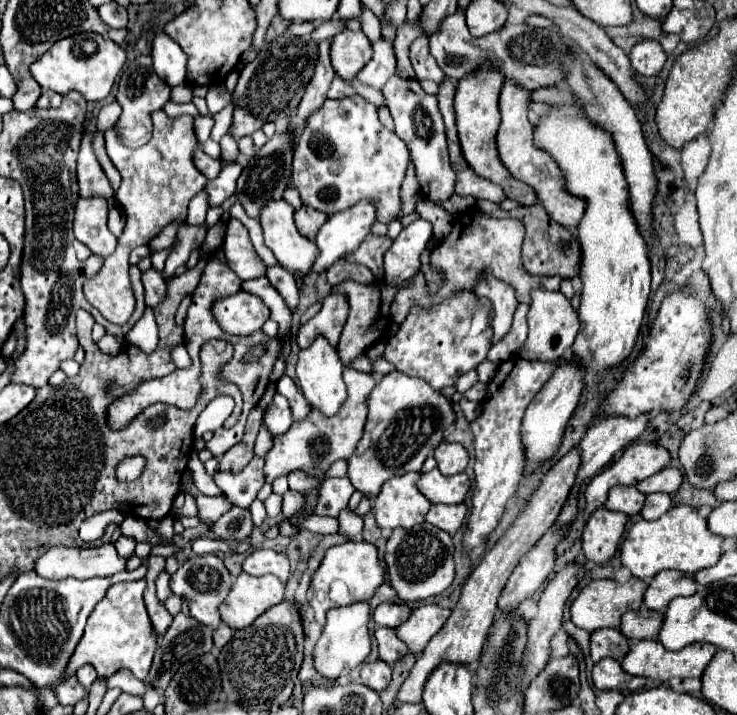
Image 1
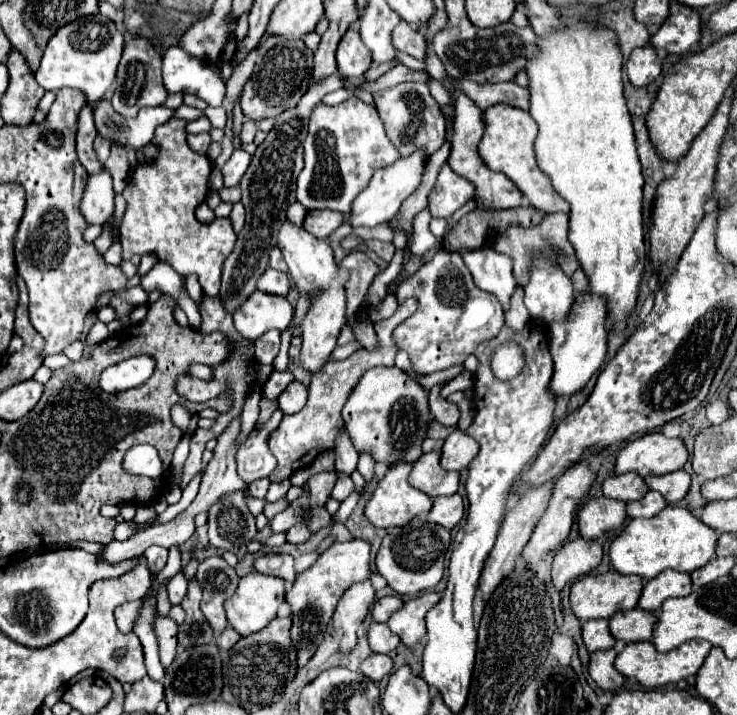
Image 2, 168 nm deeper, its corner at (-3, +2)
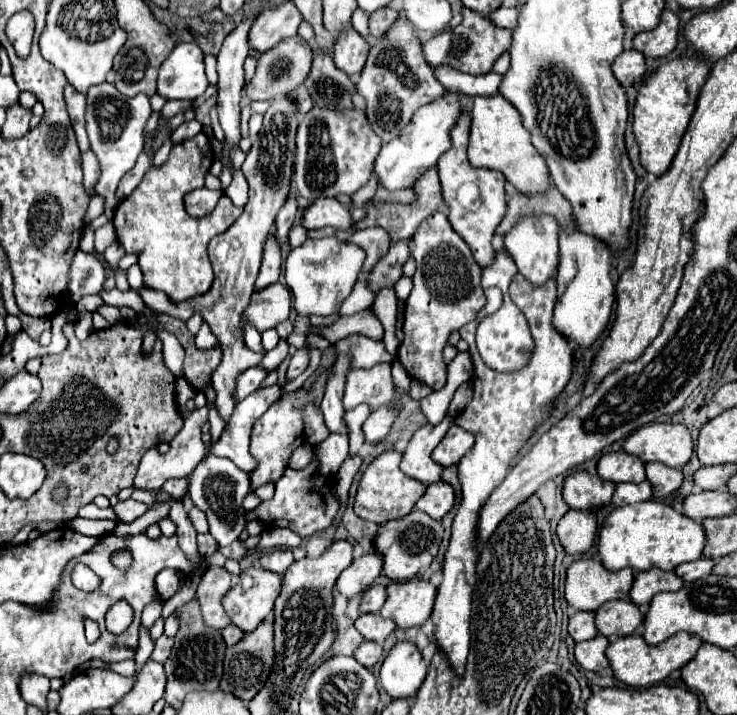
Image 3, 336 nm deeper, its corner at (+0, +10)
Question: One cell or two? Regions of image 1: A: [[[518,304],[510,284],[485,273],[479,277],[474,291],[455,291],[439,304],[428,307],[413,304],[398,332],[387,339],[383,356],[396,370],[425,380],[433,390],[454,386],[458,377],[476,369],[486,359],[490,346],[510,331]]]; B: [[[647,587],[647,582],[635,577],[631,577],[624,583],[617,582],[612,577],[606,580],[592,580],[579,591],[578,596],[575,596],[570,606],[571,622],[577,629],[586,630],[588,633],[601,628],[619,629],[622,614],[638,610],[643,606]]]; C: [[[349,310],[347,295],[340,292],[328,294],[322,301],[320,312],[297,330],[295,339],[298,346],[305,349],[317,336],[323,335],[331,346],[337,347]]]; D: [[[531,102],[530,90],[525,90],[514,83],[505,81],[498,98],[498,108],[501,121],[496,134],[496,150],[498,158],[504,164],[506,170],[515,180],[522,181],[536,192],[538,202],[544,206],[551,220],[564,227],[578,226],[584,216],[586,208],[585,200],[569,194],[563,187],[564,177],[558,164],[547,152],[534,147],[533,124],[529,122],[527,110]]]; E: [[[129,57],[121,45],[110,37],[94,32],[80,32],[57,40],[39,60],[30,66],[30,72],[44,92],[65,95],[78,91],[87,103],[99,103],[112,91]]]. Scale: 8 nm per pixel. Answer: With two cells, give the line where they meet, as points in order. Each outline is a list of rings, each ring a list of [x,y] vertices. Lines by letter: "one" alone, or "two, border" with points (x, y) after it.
A: two, border (472, 292), (490, 302), (492, 310), (490, 330), (493, 342)
B: one
C: one
D: one
E: one

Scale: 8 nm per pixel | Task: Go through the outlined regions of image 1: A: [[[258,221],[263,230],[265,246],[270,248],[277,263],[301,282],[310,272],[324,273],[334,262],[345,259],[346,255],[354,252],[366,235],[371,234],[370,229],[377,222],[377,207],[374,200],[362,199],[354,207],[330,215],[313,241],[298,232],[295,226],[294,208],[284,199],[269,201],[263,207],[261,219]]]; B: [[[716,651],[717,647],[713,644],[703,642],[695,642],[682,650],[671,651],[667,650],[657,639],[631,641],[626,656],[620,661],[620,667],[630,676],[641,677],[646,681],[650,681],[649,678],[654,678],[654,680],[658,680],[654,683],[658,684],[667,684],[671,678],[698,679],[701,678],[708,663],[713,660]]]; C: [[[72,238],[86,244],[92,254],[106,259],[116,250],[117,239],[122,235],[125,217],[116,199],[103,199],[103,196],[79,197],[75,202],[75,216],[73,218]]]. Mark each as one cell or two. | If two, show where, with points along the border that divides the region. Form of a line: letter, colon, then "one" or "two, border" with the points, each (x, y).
A: two, border (312, 241), (318, 248), (317, 258), (313, 263), (312, 271)
B: one
C: two, border (108, 200), (106, 202), (108, 207), (106, 224), (110, 233), (116, 239)

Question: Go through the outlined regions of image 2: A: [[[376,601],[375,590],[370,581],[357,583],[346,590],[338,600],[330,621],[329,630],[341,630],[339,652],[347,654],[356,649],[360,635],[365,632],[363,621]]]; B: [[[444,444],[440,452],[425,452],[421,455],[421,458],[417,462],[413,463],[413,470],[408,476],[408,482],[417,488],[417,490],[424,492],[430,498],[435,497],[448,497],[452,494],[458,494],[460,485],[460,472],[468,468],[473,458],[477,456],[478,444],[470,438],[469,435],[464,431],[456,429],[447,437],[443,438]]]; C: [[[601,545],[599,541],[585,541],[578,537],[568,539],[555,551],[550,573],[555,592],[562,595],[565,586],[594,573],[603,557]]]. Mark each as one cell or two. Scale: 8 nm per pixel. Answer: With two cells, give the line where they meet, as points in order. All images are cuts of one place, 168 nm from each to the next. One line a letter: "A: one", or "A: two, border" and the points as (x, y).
A: one
B: two, border (439, 452), (440, 464), (445, 469), (459, 472)
C: one

